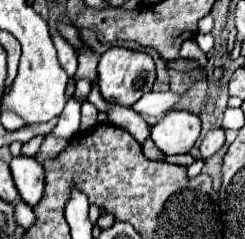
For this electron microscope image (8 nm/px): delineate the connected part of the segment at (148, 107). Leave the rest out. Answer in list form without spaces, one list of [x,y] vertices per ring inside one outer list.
[[[147,92],[143,94],[131,108],[139,112],[141,116],[155,116],[161,118],[167,110],[171,110],[179,100],[179,94],[175,92]]]

